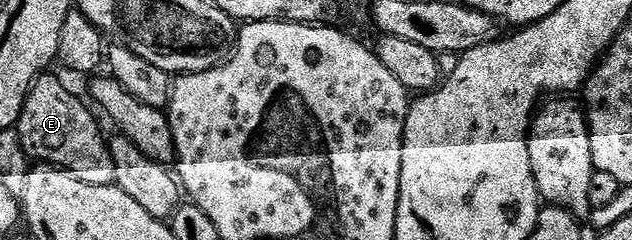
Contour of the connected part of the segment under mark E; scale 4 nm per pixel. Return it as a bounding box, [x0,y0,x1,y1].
[17,73,117,186]

